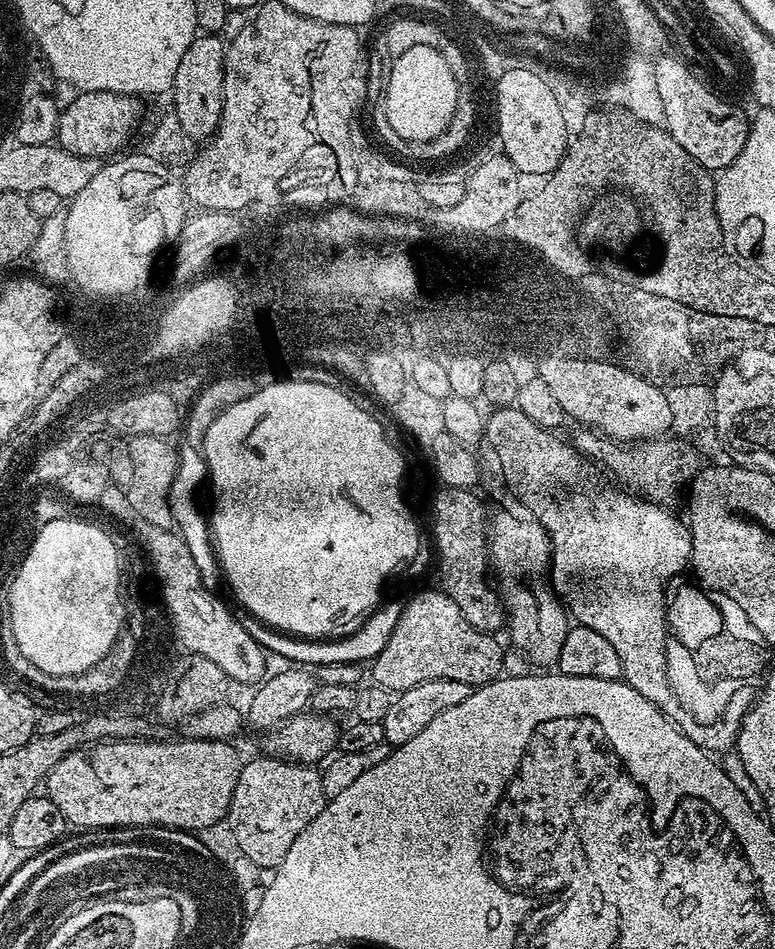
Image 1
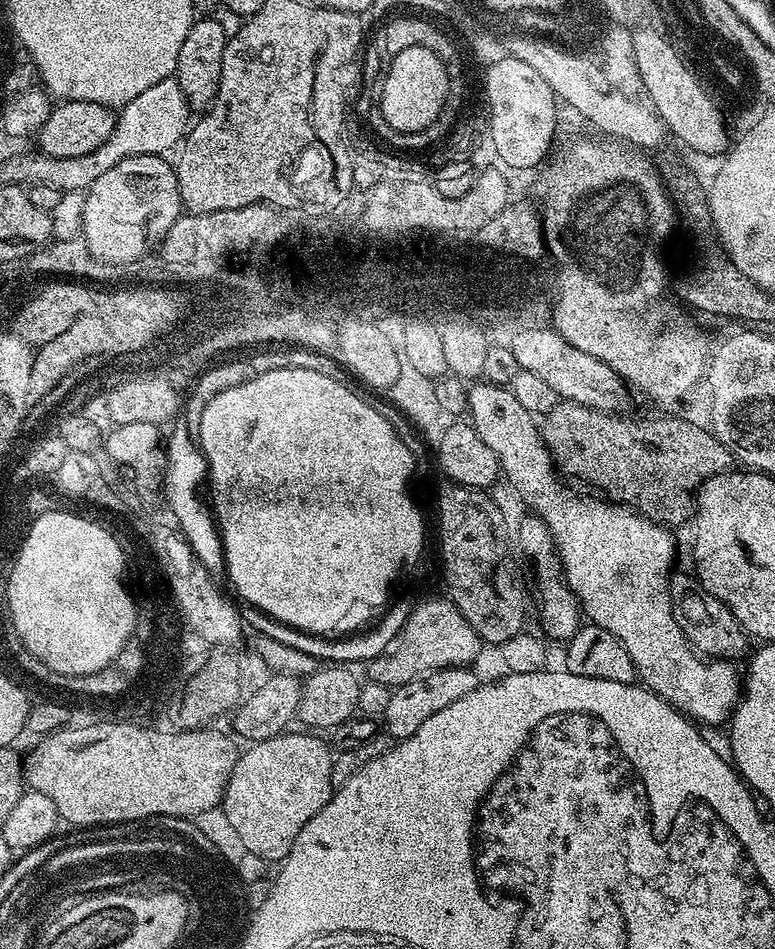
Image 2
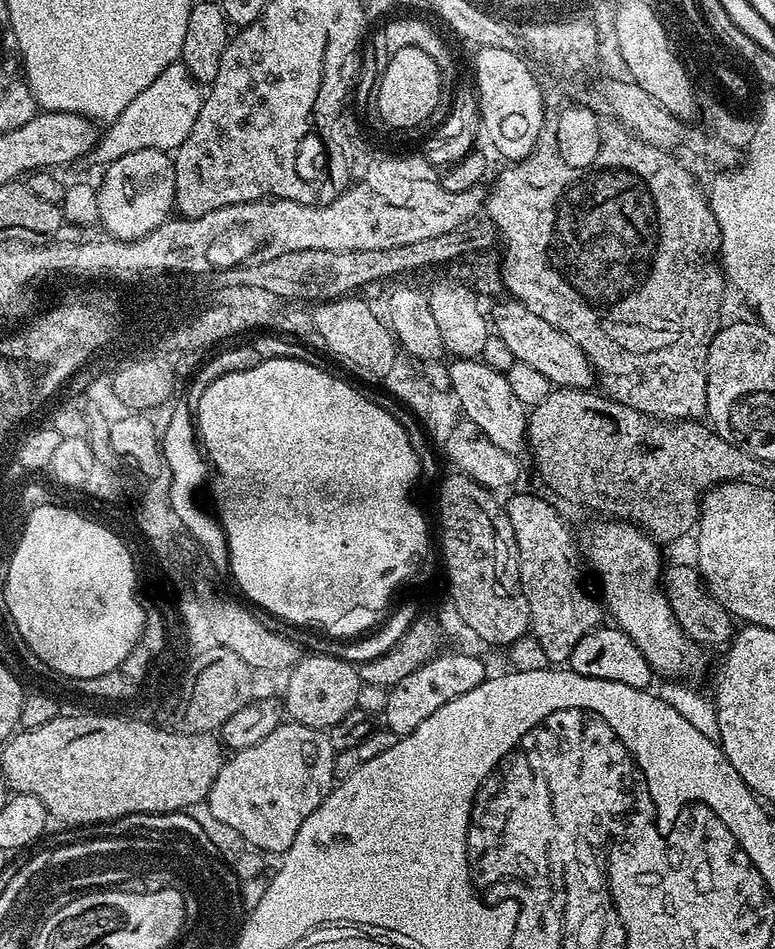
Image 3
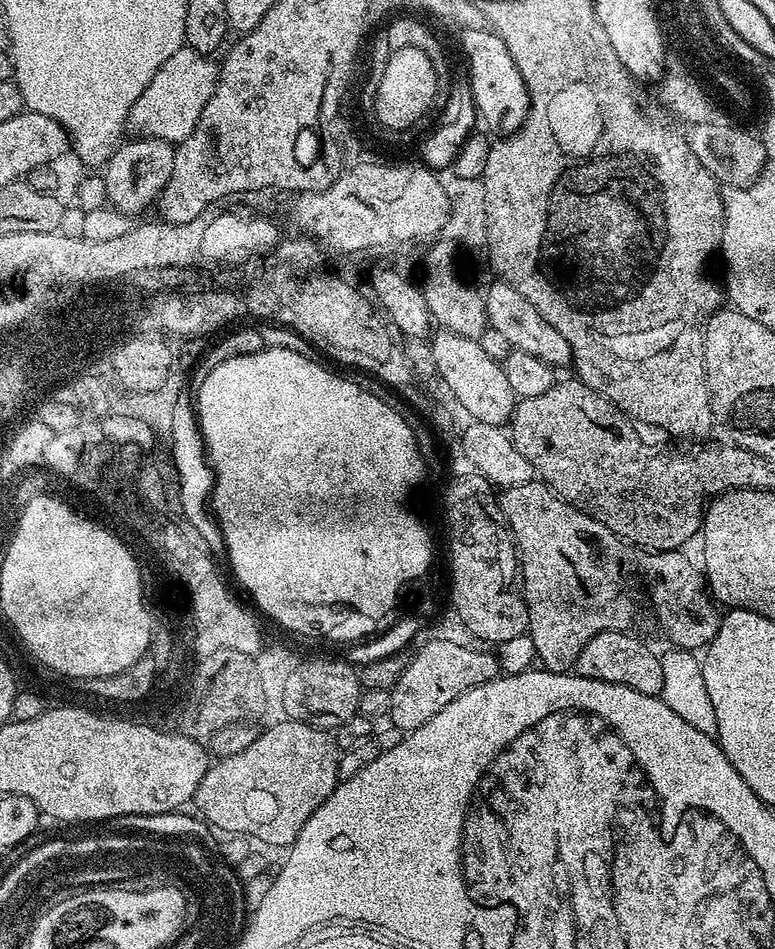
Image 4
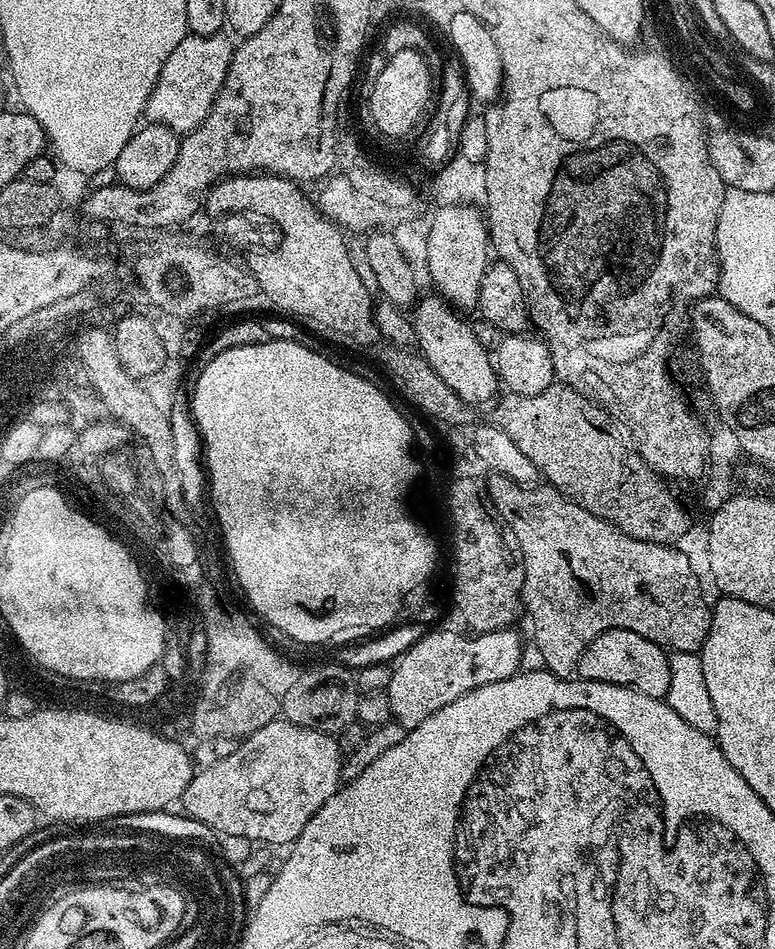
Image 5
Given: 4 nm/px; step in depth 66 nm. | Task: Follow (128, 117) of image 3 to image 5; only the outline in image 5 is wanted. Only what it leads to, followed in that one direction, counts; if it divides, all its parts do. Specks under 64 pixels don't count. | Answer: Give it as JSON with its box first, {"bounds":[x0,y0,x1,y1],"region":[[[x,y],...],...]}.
{"bounds":[144,34,234,134],"region":[[[189,34],[178,42],[178,46],[174,46],[174,54],[166,58],[158,82],[144,107],[144,116],[151,123],[166,126],[177,134],[187,134],[202,123],[206,114],[210,114],[210,106],[214,106],[216,95],[222,90],[226,70],[230,70],[232,61],[234,44],[226,37],[224,34]]]}

